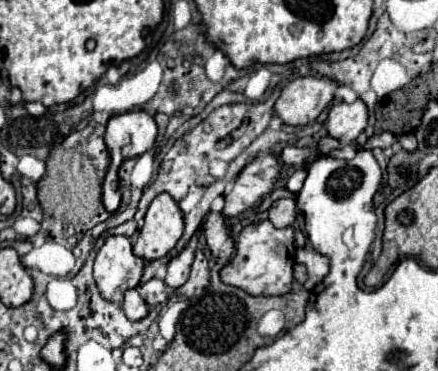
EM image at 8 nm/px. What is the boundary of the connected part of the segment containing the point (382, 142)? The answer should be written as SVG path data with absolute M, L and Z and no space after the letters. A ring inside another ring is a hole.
M383 132L383 134L379 134L379 136L373 136L373 138L369 138L369 142L363 146L363 150L371 150L371 148L389 148L389 146L393 146L395 142L399 140L399 136L395 136L395 134L391 134L391 132Z

